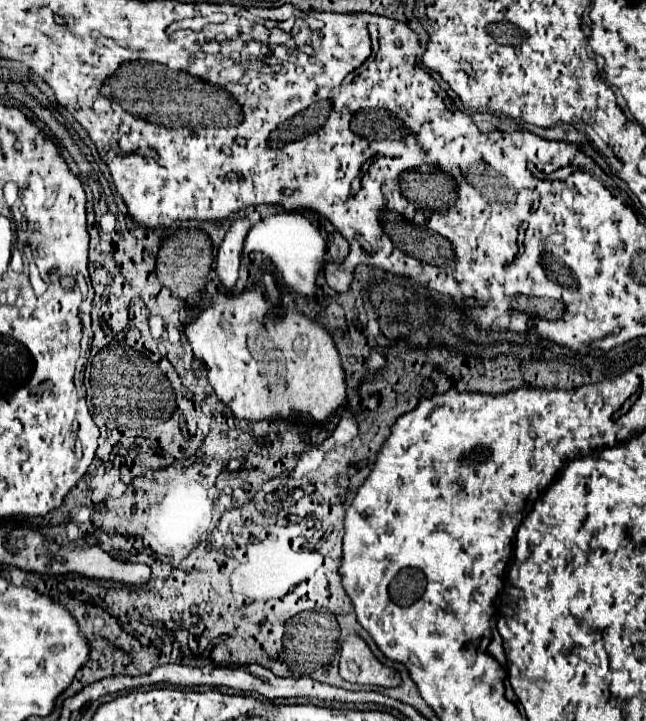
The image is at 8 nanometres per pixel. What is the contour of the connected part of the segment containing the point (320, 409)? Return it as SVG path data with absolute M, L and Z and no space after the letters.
M260 286L246 288L240 296L228 292L216 294L214 300L200 310L198 318L186 324L184 334L194 350L194 358L204 362L204 366L210 370L206 372L210 386L218 398L232 408L236 418L250 422L272 418L290 420L292 412L302 412L308 414L312 422L324 422L330 418L330 414L334 414L334 410L346 404L346 384L340 354L324 326L298 312L292 304L294 296L286 288L282 288L280 294L280 306L272 304Z

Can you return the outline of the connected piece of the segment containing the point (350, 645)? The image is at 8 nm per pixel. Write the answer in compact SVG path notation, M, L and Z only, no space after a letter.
M346 636L340 644L340 676L356 684L392 688L400 684L400 674L382 664L360 636Z

